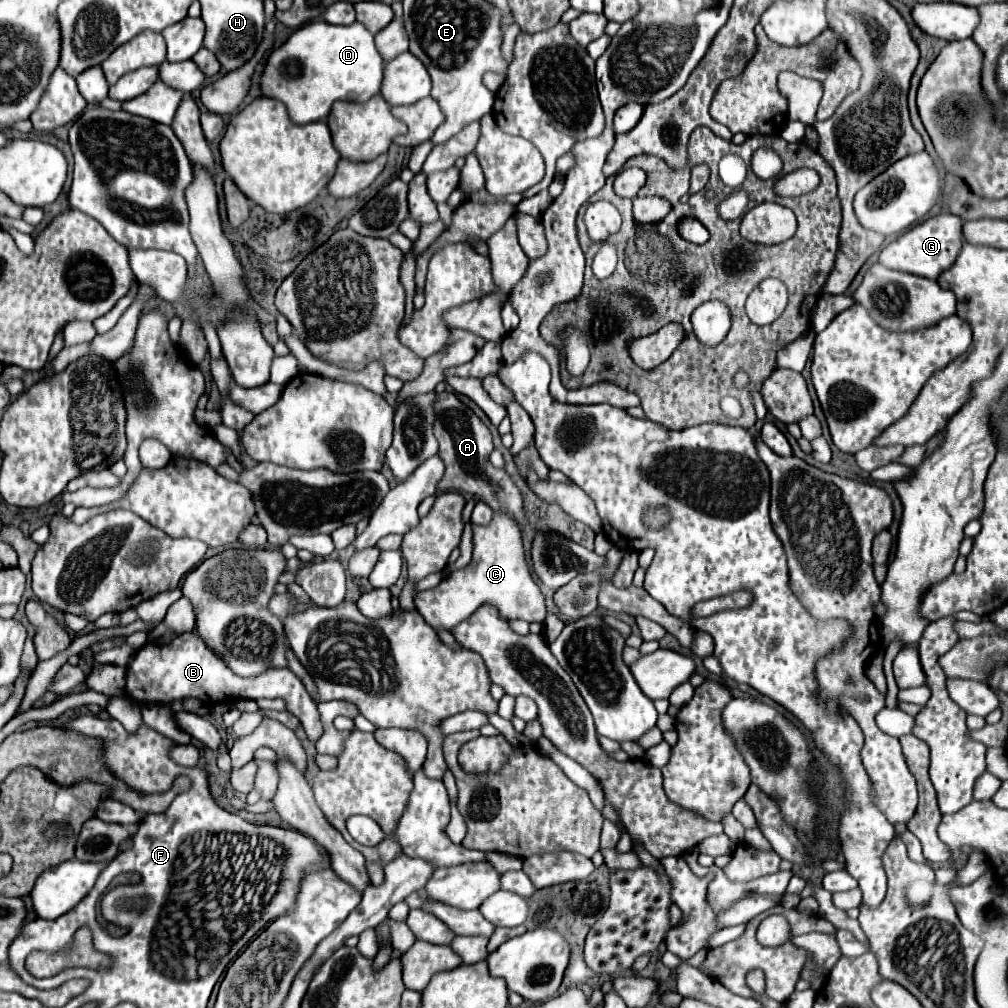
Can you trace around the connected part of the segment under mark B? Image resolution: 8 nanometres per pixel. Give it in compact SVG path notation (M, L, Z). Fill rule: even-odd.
M196 632L182 634L164 646L158 646L158 644L142 646L134 654L126 670L126 692L138 702L174 702L174 700L184 700L184 698L198 698L206 702L208 706L226 704L236 698L250 698L250 700L282 698L286 700L286 710L302 722L306 736L312 744L316 744L318 736L322 736L324 732L316 702L310 698L304 684L292 670L270 668L254 678L240 678L224 664L224 660L220 660L204 644L204 640Z

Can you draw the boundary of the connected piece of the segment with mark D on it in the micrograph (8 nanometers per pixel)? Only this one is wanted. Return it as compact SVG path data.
M310 22L298 28L280 48L276 48L260 76L262 96L280 100L290 120L296 124L326 120L336 100L366 102L380 92L384 60L374 46L374 36L360 24L334 26Z

